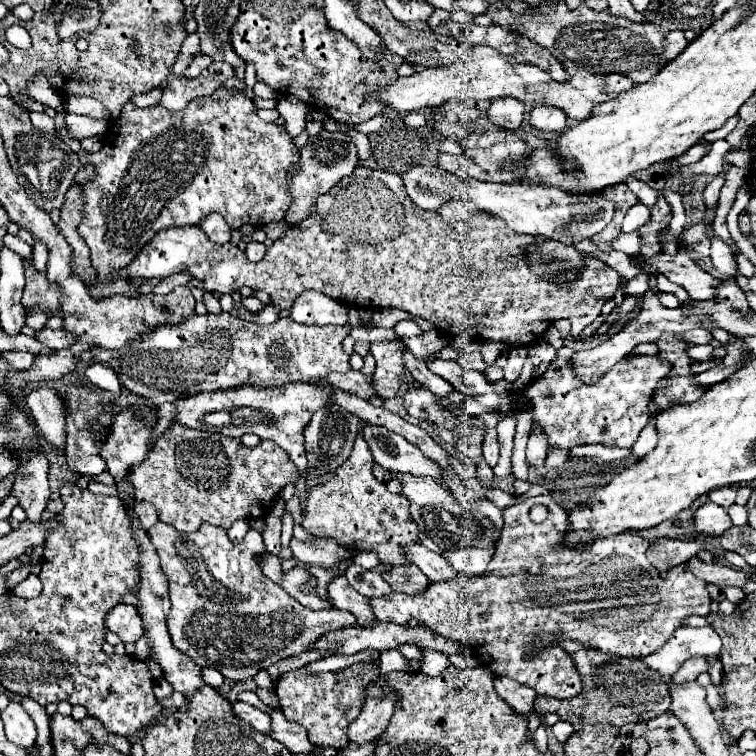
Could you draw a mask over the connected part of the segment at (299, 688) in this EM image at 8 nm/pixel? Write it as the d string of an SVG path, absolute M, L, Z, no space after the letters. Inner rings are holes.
M356 663L348 669L336 673L306 675L304 669L290 671L276 681L276 695L280 699L280 709L288 721L302 725L308 731L308 739L318 747L344 749L346 745L346 727L352 723L364 707L362 689L378 679L378 667L366 667ZM342 675L342 679L338 679Z

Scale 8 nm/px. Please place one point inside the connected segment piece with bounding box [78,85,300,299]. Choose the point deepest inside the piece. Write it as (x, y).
(158, 168)

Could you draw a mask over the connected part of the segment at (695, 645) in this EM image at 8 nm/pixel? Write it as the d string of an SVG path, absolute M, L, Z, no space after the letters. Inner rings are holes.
M680 627L660 651L644 657L642 661L652 671L658 671L664 679L668 679L686 659L694 655L718 655L720 645L720 637L712 627Z

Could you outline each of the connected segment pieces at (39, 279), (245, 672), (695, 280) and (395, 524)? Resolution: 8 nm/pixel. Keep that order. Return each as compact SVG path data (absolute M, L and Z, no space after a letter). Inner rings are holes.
M24 259L24 271L26 271L26 285L22 307L26 315L34 315L38 311L52 315L54 311L58 311L62 297L60 283L50 283L46 271L38 271L32 259Z
M158 521L148 535L168 577L171 609L166 623L174 647L188 653L202 667L212 663L230 681L250 679L280 659L304 653L318 635L330 629L356 625L354 615L346 611L310 611L302 607L282 587L272 583L260 567L232 567L232 559L242 561L266 551L260 533L248 533L248 549L244 549L244 541L234 545L224 529L208 523L198 533L178 533ZM216 555L226 557L218 563Z
M682 251L676 257L666 257L662 253L660 257L652 259L650 265L646 265L640 255L638 255L638 259L640 259L640 269L644 273L654 273L654 275L662 273L662 275L666 275L672 283L682 285L694 301L714 299L718 287L722 285L722 279L716 279L708 271L700 269L700 265L696 261L692 261Z
M358 435L350 459L346 459L346 463L342 463L336 469L334 477L330 481L324 481L324 483L318 483L318 485L310 487L300 525L308 533L312 533L312 535L336 539L342 547L346 547L352 553L354 551L374 551L374 553L378 553L380 563L386 569L396 567L396 565L410 565L404 547L412 545L412 543L420 543L420 535L422 535L420 529L418 529L418 525L414 523L414 519L410 515L410 501L404 495L390 493L386 489L386 483L378 481L372 475L372 465L374 465L374 459L372 459L372 455L370 455L370 451L366 447L366 441L362 439L362 435Z

